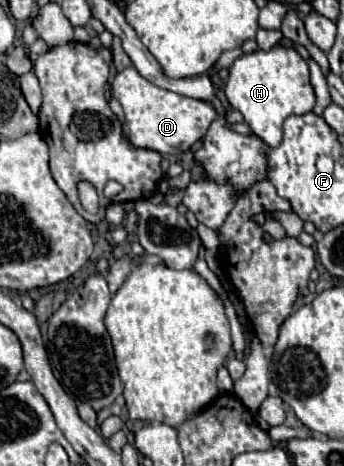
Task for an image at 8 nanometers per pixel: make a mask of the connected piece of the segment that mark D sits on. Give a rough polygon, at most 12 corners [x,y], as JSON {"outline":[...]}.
{"outline":[[135,67],[115,75],[129,141],[165,157],[219,117],[209,101],[161,89]]}

